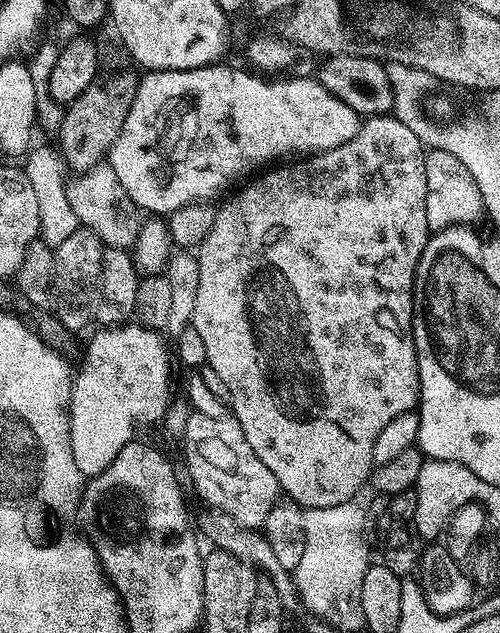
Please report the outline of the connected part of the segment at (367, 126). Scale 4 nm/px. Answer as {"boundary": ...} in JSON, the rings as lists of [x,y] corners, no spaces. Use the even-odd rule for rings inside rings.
{"boundary":[[[396,116],[366,117],[360,123],[358,134],[352,136],[351,140],[339,144],[338,147],[315,153],[304,160],[294,161],[293,163],[297,162],[294,166],[281,164],[276,168],[266,169],[260,176],[246,181],[240,187],[242,190],[230,202],[225,202],[222,206],[218,205],[216,207],[215,224],[211,224],[211,232],[207,232],[207,236],[202,240],[199,249],[196,251],[195,257],[199,264],[199,292],[195,296],[195,312],[193,313],[191,329],[199,332],[199,336],[203,339],[203,345],[205,351],[207,351],[205,361],[211,368],[215,368],[219,380],[223,380],[223,391],[226,395],[229,394],[229,402],[233,405],[233,410],[231,410],[232,417],[236,418],[237,423],[243,428],[243,436],[247,436],[247,444],[251,444],[251,452],[255,452],[255,456],[259,456],[259,460],[263,460],[263,464],[267,464],[267,468],[271,468],[271,472],[275,475],[275,480],[281,486],[282,495],[288,501],[298,502],[306,510],[331,508],[335,504],[343,504],[347,500],[351,500],[351,496],[355,496],[355,492],[359,492],[370,481],[370,474],[374,469],[375,440],[378,438],[379,432],[383,432],[383,428],[387,428],[387,424],[391,424],[391,420],[395,420],[395,416],[399,416],[408,410],[418,409],[421,389],[419,388],[417,353],[413,343],[413,277],[417,271],[419,256],[423,256],[423,248],[427,244],[431,233],[427,224],[427,168],[425,167],[425,156],[426,151],[422,147],[419,136],[415,136],[415,132],[411,132],[411,128],[407,128],[407,124],[403,124]]]}

